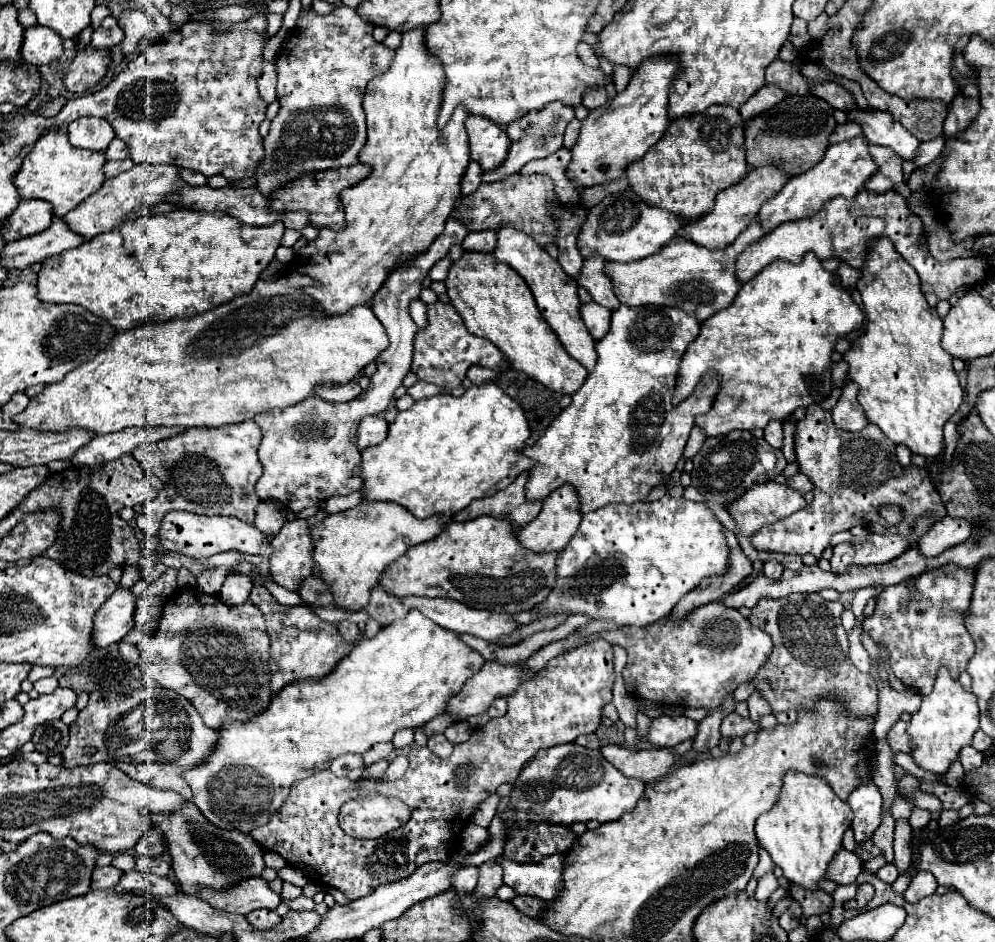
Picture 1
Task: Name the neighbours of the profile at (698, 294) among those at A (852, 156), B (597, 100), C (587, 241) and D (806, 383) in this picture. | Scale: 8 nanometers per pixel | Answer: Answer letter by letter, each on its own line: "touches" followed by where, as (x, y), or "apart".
A: touches (760, 225)
B: apart
C: touches (641, 258)
D: touches (723, 308)

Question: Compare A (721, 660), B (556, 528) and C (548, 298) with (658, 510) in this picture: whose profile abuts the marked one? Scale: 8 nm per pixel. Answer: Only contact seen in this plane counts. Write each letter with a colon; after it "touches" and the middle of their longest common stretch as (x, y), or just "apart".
A: touches (649, 624)
B: touches (572, 535)
C: apart

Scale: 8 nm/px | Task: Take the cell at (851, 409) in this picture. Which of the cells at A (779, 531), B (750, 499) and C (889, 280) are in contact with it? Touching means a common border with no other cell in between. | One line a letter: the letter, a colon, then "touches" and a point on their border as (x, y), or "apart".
A: touches (845, 430)
B: apart
C: touches (858, 401)

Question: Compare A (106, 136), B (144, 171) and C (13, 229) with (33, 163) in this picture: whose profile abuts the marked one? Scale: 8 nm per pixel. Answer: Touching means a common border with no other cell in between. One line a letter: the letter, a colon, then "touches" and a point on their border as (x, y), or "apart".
A: touches (80, 147)
B: touches (83, 200)
C: touches (42, 200)

